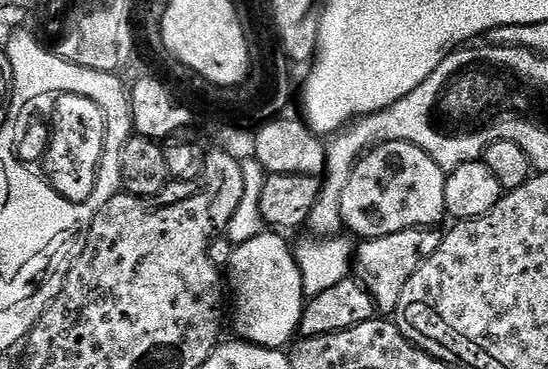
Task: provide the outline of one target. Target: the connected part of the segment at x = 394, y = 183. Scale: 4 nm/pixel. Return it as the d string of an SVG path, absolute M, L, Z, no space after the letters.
M384 142L373 150L362 155L354 164L354 170L348 180L348 188L344 188L344 196L340 200L337 213L340 222L351 230L351 235L359 234L359 239L392 236L392 232L405 230L424 230L439 225L441 218L447 217L444 204L444 184L447 171L442 169L428 152L424 152L411 142Z

